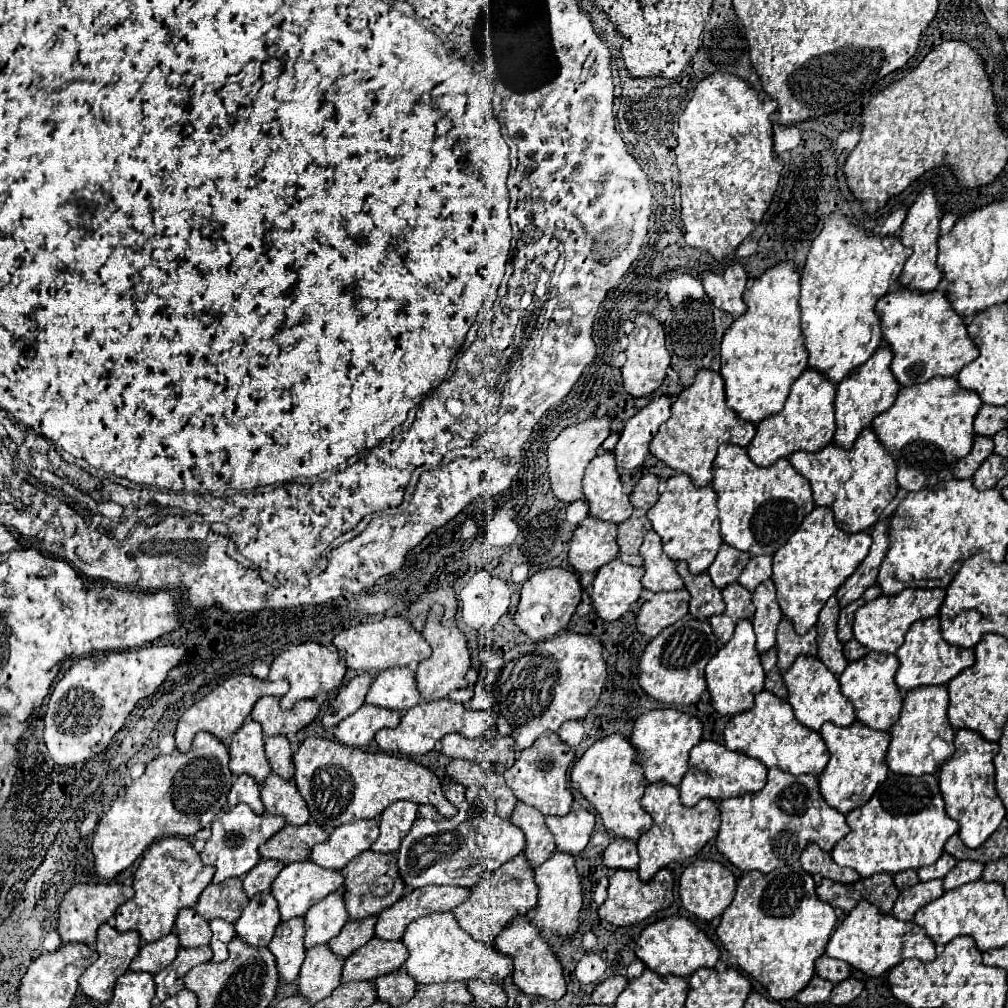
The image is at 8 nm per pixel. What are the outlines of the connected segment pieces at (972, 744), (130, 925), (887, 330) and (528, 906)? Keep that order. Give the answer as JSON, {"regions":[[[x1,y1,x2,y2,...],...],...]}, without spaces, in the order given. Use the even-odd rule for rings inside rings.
{"regions":[[[962,728,954,736,954,746,954,756,948,758,938,772,938,784,946,802,946,814,960,824,960,840,968,848,978,848,1004,820,1004,804,994,788,992,766,992,760,998,754,998,744,984,740,982,736,978,736,978,732]],[[184,838,156,840,142,856,134,872,134,898,116,910,118,932,138,932,144,942,156,942,172,932,174,920,182,908,192,908,202,890,212,882,214,868,204,868,200,854]],[[900,288,878,300,874,310,880,318,882,340,888,344,894,356,890,370,900,386,928,382,934,376,956,376,966,364,978,358,978,348,968,338,964,320,954,316,946,294,938,290,918,294]],[[518,854,514,860,506,862,502,868,484,876,476,886,472,886,470,896,452,910,456,922,466,930,474,940,484,942,488,948,494,948,496,936,516,918,528,914,536,906,538,888,534,884,534,870,526,864,526,858]]]}

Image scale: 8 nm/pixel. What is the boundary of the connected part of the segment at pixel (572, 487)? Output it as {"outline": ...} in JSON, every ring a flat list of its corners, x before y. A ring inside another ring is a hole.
{"outline":[[590,418,584,420,580,424,574,424,570,428,566,428,554,442,550,442,548,446,548,478,550,478,550,490,552,494,560,500,560,502,574,502,578,498,582,498,582,478,584,478,584,468,588,466,588,462,598,454,600,446,602,446,602,438,610,434,610,418]]}

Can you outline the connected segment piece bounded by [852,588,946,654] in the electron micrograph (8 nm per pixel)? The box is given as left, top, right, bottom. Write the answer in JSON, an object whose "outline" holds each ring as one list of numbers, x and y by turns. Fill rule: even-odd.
{"outline":[[908,588,908,590,902,590,900,594,894,594,894,596,880,596,874,602,868,602,856,610,856,618,852,624,854,638,862,646,866,646,874,652,894,654,902,646,908,628,916,620,938,616,940,604,944,602,944,594,946,594,944,588,932,588,932,590,922,590,922,588,910,590]]}

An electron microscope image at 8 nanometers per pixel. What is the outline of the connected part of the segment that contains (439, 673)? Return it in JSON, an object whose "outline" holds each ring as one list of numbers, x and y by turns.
{"outline":[[430,616,426,620,422,636,432,648,432,656,428,660,422,660,422,664,418,664,418,670,416,670,416,684,422,700,442,700,452,690,468,686,464,680,470,668,470,652,468,652,466,636,452,624,440,624,436,616]]}

